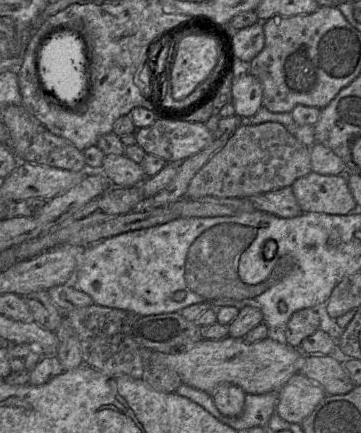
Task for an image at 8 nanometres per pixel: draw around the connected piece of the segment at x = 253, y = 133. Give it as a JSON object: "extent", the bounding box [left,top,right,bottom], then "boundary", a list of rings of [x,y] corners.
{"extent":[185,122,310,198],"boundary":[[[244,122],[230,135],[226,144],[194,175],[185,196],[200,198],[204,196],[247,198],[291,186],[298,178],[310,173],[310,148],[301,143],[292,128],[278,122],[249,124]]]}

